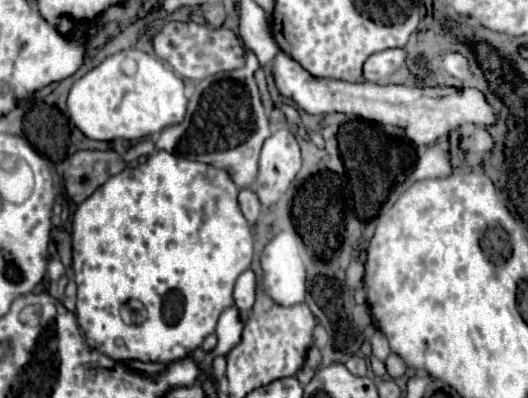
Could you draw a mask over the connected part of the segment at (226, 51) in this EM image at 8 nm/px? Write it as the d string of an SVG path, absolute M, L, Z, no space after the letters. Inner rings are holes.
M169 22L153 40L157 58L167 60L181 78L203 80L219 70L235 70L245 64L245 52L239 36L225 28L211 28L195 22Z

